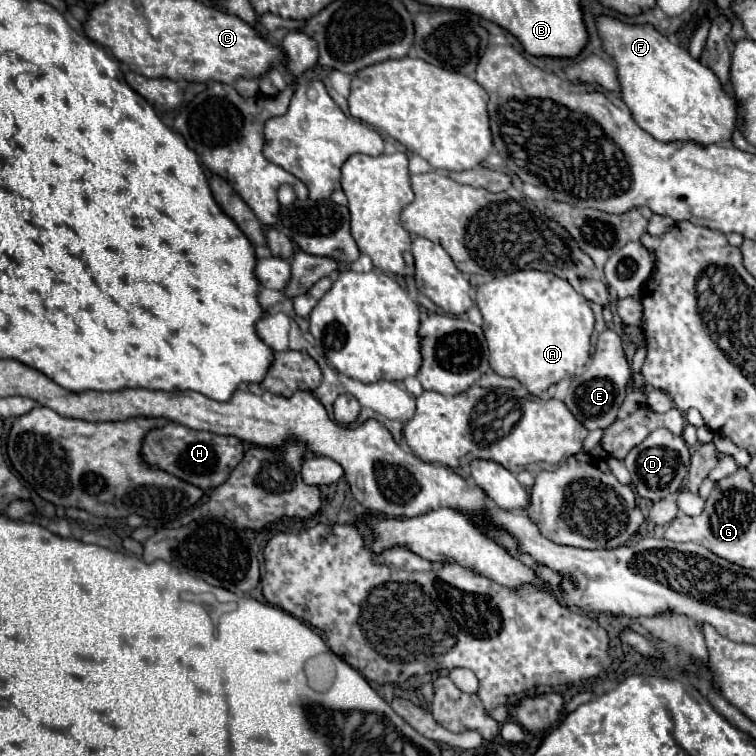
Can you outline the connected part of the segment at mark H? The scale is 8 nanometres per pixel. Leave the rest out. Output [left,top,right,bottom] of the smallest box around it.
[143,423,245,491]

